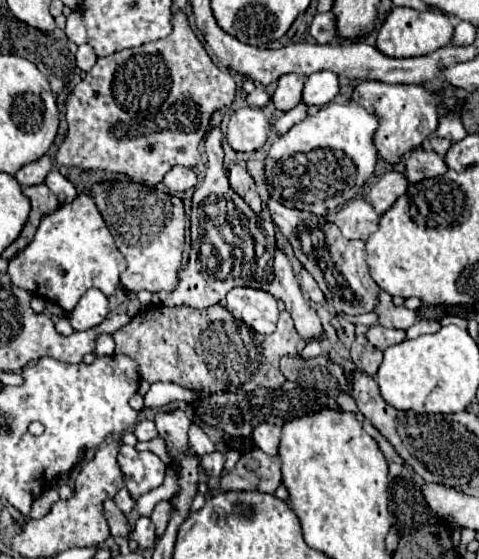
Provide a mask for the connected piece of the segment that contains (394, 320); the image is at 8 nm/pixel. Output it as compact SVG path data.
M380 292L380 302L376 306L378 322L386 328L398 328L398 330L408 330L416 320L416 312L408 310L404 306L392 306L392 298L386 292Z

